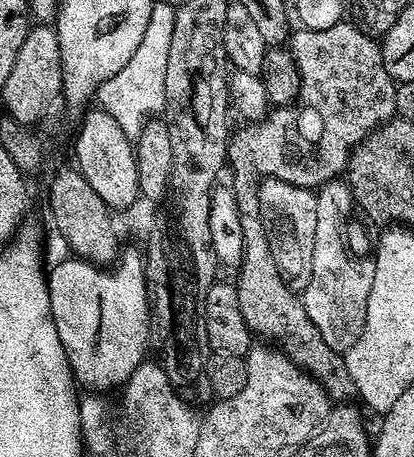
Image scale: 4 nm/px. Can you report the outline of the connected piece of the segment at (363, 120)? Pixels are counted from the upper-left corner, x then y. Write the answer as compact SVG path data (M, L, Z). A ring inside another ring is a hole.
M341 22L330 26L330 30L310 30L309 28L303 30L296 30L291 33L290 39L286 45L287 51L291 53L293 61L296 64L296 69L300 75L300 93L297 94L293 103L283 106L276 106L268 112L267 116L256 123L245 123L242 127L231 133L228 141L228 158L227 163L230 165L230 172L232 168L233 176L232 180L236 183L236 212L240 215L240 236L244 239L244 253L240 256L240 277L234 280L236 286L236 293L238 294L238 306L242 306L242 318L246 318L246 326L257 337L265 336L265 341L276 342L272 340L280 340L279 347L282 349L284 355L291 358L291 360L299 366L303 371L313 375L319 380L320 384L328 392L329 397L333 401L339 402L344 400L349 395L350 397L355 393L356 387L354 382L350 378L350 374L346 370L346 362L344 361L341 353L335 352L330 346L326 346L326 342L322 342L322 334L318 334L318 330L314 326L314 322L310 322L310 318L306 314L304 309L303 299L293 289L289 288L288 282L280 277L279 270L276 269L276 263L274 262L274 254L270 250L270 242L268 241L268 235L264 229L264 219L260 217L260 193L258 191L258 185L261 183L262 178L275 178L278 180L285 180L287 184L293 184L294 186L302 186L303 188L310 188L313 190L319 190L324 184L330 183L330 181L345 175L348 167L348 159L352 156L352 149L357 148L364 139L366 139L371 132L375 132L377 128L382 124L387 124L389 120L393 119L397 115L396 111L396 90L398 87L397 81L390 78L390 74L386 70L384 65L384 54L381 45L377 43L373 37L369 36L363 28L357 26L355 23L348 24L349 22Z

